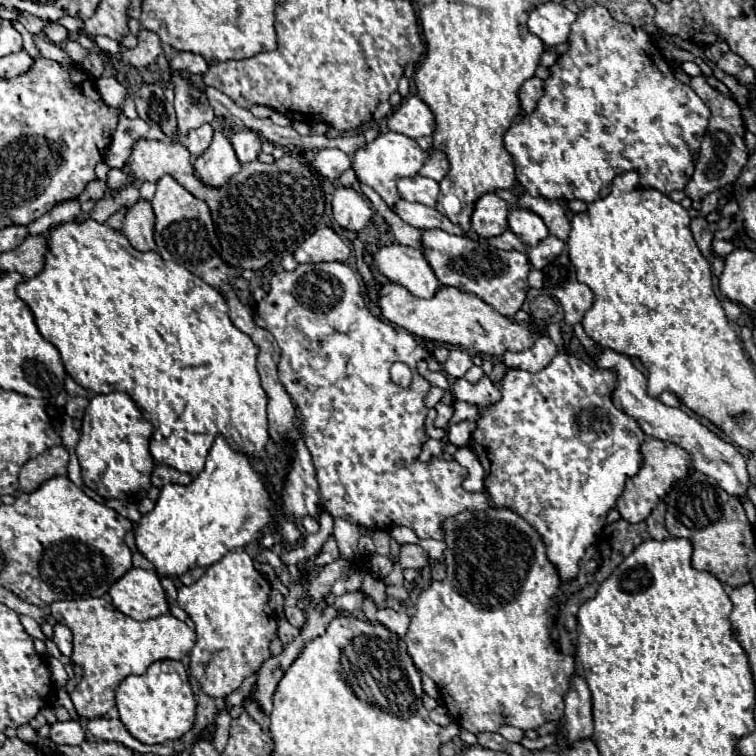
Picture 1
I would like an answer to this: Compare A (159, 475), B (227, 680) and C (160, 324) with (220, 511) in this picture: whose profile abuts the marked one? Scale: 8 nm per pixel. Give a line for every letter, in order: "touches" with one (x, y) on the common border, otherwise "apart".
A: touches (176, 484)
B: touches (222, 556)
C: touches (234, 451)

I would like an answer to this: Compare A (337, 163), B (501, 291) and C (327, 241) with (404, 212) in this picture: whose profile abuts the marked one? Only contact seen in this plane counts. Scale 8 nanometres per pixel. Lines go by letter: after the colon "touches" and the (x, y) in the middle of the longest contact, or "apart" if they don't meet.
A: apart
B: touches (444, 230)
C: apart

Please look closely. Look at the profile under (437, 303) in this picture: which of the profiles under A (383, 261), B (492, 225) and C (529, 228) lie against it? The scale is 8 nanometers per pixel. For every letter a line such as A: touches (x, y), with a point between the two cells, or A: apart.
A: touches (410, 292)
B: apart
C: apart

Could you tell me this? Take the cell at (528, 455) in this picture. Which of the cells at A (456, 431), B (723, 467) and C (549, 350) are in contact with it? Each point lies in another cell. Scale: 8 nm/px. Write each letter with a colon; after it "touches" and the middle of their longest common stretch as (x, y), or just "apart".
A: touches (468, 419)
B: touches (614, 404)
C: touches (537, 371)

